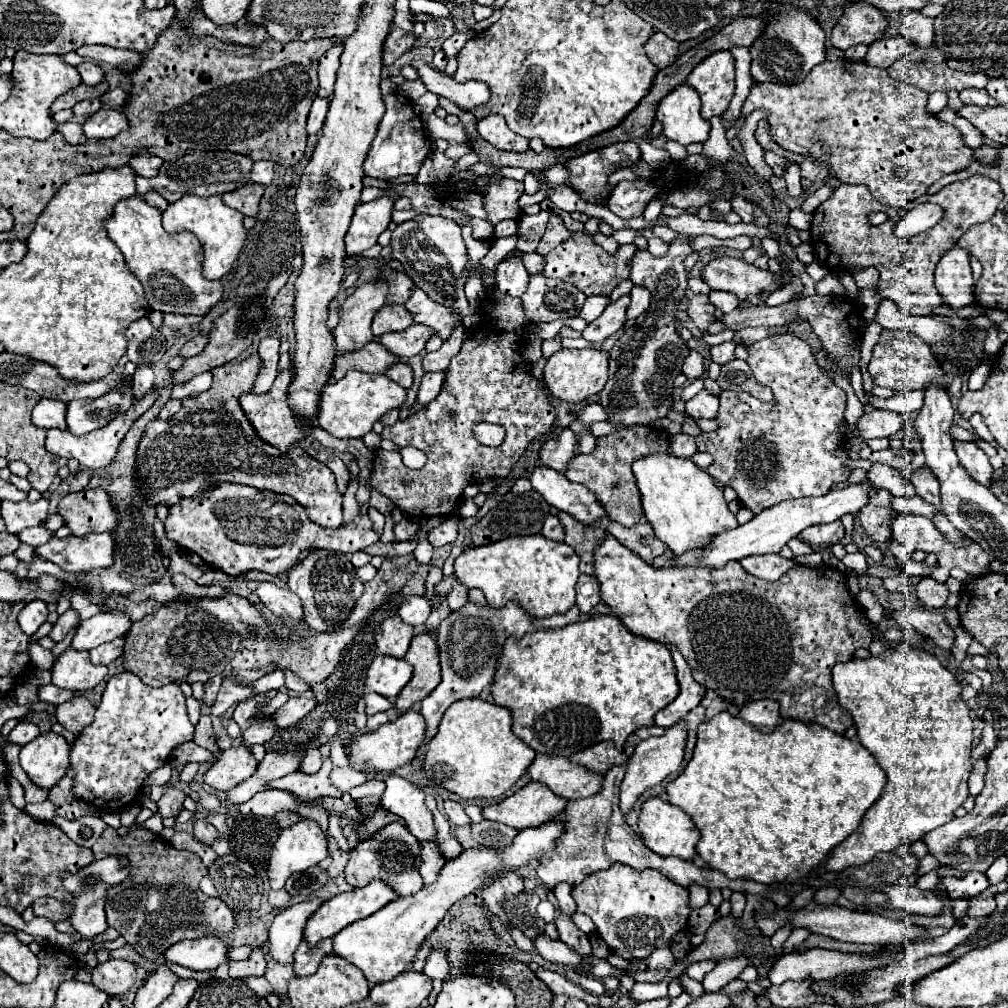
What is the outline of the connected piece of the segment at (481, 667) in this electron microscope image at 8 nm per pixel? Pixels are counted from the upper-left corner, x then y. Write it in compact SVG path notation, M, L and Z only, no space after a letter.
M467 602L463 610L459 612L451 612L441 626L437 628L437 644L439 644L439 652L441 652L441 684L421 702L421 716L427 722L427 730L425 730L425 738L417 750L417 756L411 760L411 768L413 772L421 768L421 748L425 746L425 742L429 742L435 734L437 734L437 726L441 722L443 712L457 700L463 698L477 698L481 694L481 690L493 682L493 674L495 674L495 666L497 660L501 656L501 648L506 640L514 636L521 639L527 632L532 631L533 618L527 616L523 612L523 608L519 608L519 604L507 604L507 608L481 608L473 602Z

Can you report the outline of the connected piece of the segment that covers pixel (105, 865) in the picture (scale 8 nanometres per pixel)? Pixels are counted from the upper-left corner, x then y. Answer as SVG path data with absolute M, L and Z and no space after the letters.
M109 856L103 860L95 860L91 862L87 868L79 870L77 874L65 874L63 876L63 884L69 892L73 892L75 902L73 902L73 916L69 918L69 922L73 924L73 928L83 936L83 938L95 938L101 932L107 930L107 920L105 920L105 892L109 886L115 886L119 880L123 880L123 876L129 872L129 868L119 868L119 858L117 856Z

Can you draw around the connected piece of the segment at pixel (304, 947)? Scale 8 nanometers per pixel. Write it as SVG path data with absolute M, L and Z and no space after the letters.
M327 938L327 940L321 940L321 942L317 942L315 946L309 946L305 940L299 944L299 948L297 948L297 952L295 952L295 974L299 974L299 976L309 976L309 974L313 974L317 968L319 968L319 964L321 964L321 960L327 956L331 952L331 940Z

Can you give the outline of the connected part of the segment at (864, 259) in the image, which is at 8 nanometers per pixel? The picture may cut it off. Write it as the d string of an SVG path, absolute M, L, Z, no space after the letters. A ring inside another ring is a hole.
M971 176L969 180L949 184L935 196L925 194L919 198L919 202L931 202L941 206L943 218L933 228L905 240L895 236L893 228L907 212L907 208L897 210L879 204L863 184L841 184L839 188L835 188L833 196L813 212L813 222L809 228L811 244L817 254L817 262L831 272L851 272L853 266L877 268L879 270L877 292L883 298L897 302L897 306L905 314L929 316L933 314L933 308L941 306L939 292L933 284L933 272L939 258L947 250L951 250L953 244L957 244L963 232L967 232L967 228L979 222L987 222L995 214L995 208L999 206L1001 200L1003 192L999 184L987 176ZM869 212L885 212L889 220L885 224L871 226L867 220Z

